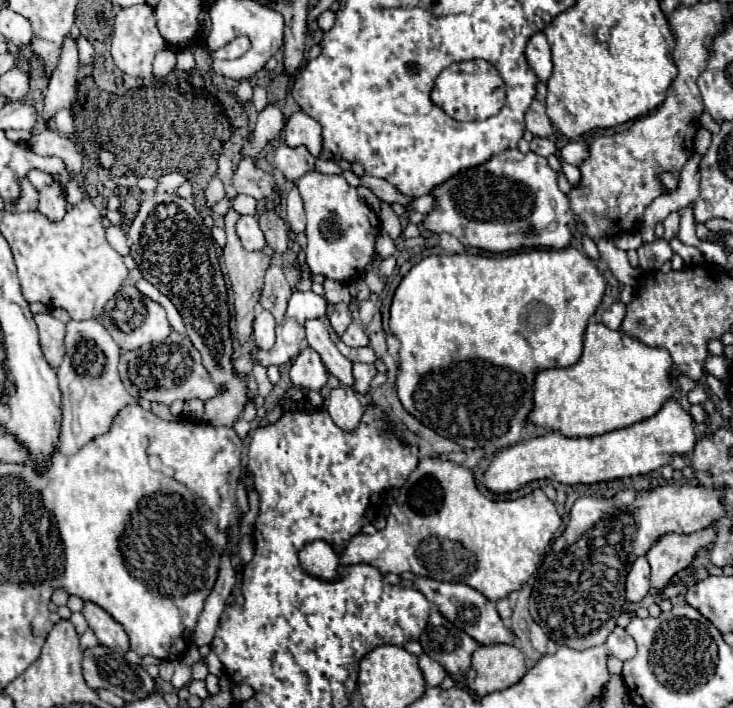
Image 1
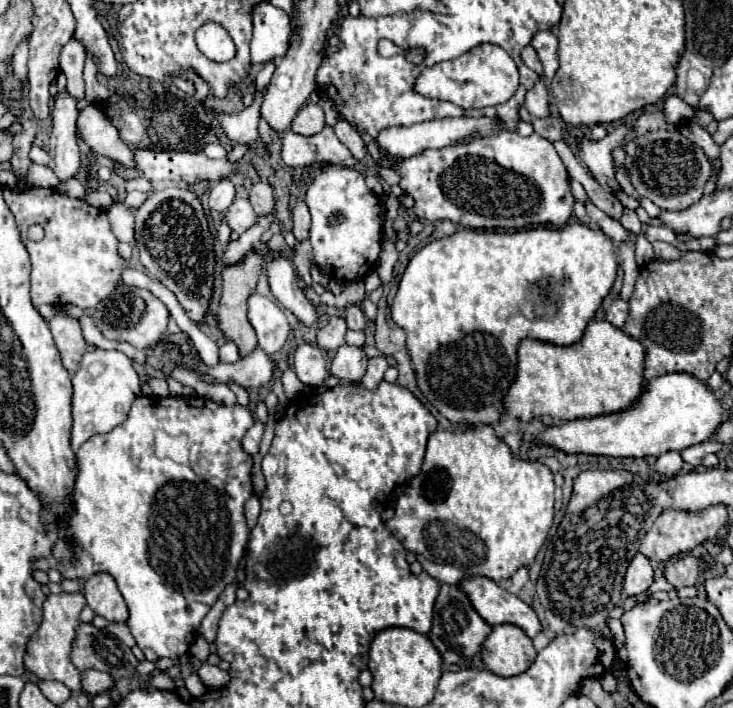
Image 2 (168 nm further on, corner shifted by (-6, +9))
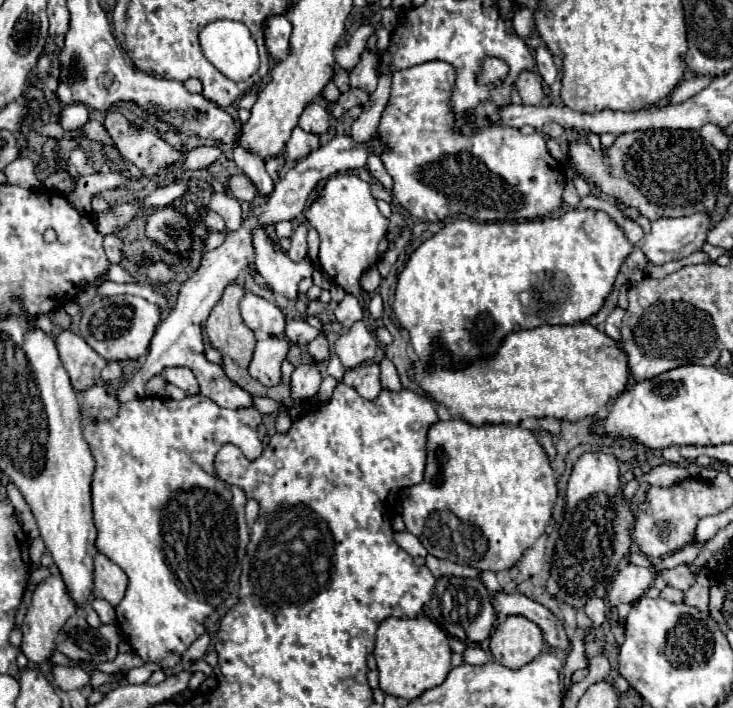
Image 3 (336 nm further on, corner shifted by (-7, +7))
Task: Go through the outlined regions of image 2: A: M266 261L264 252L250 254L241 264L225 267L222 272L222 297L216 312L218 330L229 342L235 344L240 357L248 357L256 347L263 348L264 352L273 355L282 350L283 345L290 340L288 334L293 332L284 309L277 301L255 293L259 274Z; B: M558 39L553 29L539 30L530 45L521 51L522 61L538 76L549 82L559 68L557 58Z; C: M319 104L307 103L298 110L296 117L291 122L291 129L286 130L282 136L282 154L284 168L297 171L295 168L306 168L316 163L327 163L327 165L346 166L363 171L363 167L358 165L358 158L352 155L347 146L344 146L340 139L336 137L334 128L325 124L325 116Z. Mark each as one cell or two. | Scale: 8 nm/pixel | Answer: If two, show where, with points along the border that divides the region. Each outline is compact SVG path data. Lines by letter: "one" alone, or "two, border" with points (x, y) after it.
A: two, border (254, 293), (246, 301), (246, 317), (255, 331), (258, 346)
B: two, border (530, 44), (542, 66), (542, 77)
C: two, border (325, 124), (320, 131), (311, 135), (303, 135), (290, 129)

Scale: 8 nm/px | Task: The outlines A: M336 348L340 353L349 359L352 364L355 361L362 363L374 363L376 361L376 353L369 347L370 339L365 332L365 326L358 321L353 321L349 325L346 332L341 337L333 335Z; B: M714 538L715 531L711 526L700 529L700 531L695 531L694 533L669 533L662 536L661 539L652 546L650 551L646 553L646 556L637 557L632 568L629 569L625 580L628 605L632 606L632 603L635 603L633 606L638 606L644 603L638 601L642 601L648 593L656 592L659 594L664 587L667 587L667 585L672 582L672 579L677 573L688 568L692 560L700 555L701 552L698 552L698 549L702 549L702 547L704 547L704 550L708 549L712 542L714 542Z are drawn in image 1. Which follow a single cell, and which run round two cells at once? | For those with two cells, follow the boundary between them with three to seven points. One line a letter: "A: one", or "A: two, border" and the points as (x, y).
A: two, border (339, 337), (348, 346), (368, 346)
B: two, border (646, 556), (645, 558), (650, 567), (649, 586), (652, 591)

